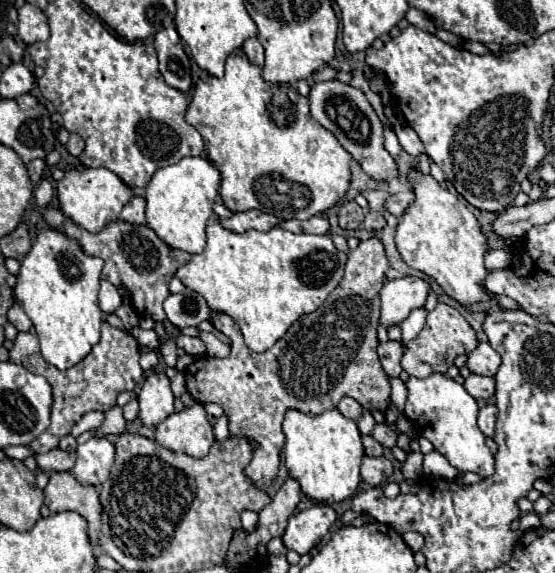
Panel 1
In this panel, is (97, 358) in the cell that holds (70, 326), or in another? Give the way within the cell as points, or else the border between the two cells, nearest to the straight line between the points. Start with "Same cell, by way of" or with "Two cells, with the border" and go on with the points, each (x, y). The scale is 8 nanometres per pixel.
Two cells, with the border (51, 365), (60, 371), (65, 371), (81, 363), (86, 358), (86, 355), (98, 344), (98, 341), (100, 341), (101, 324), (105, 320)

